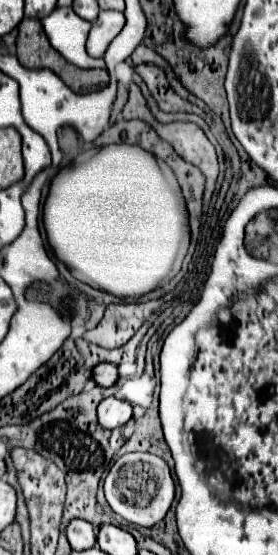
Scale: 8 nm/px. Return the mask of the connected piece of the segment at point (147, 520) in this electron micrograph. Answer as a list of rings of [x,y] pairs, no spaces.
[[[147,452],[121,456],[105,478],[105,498],[109,506],[129,524],[151,528],[159,524],[175,500],[175,482],[163,458]]]

